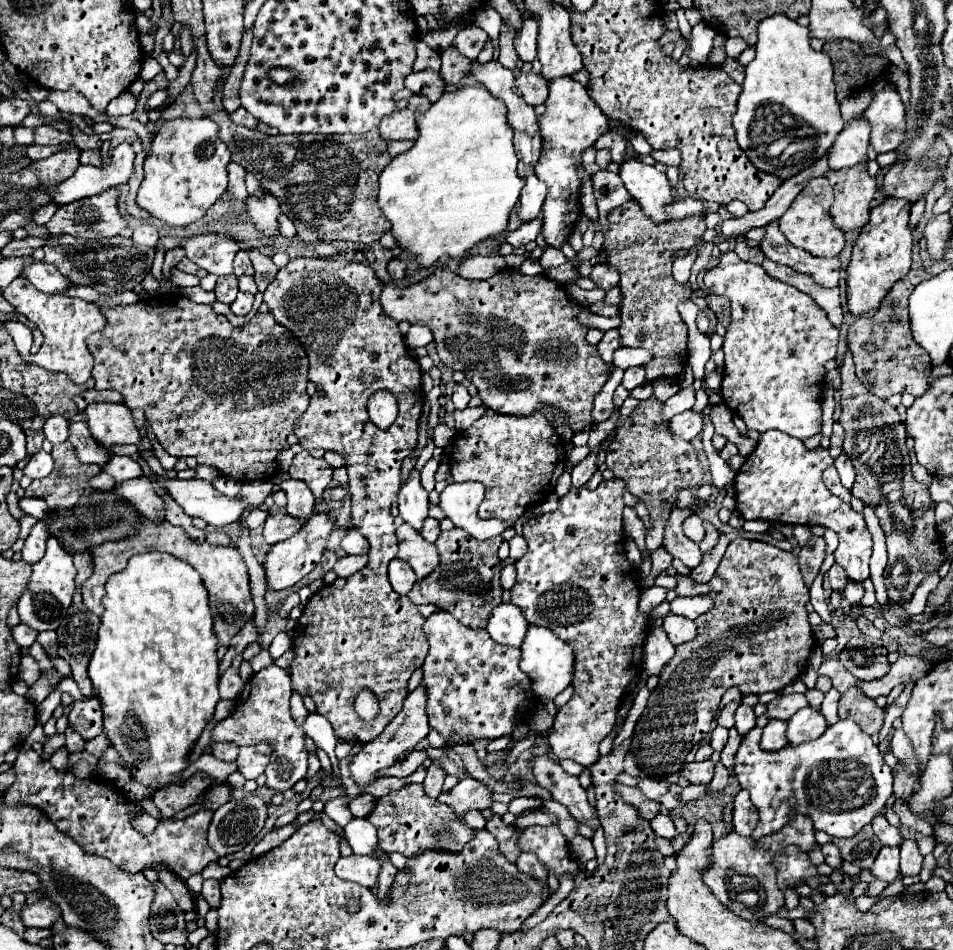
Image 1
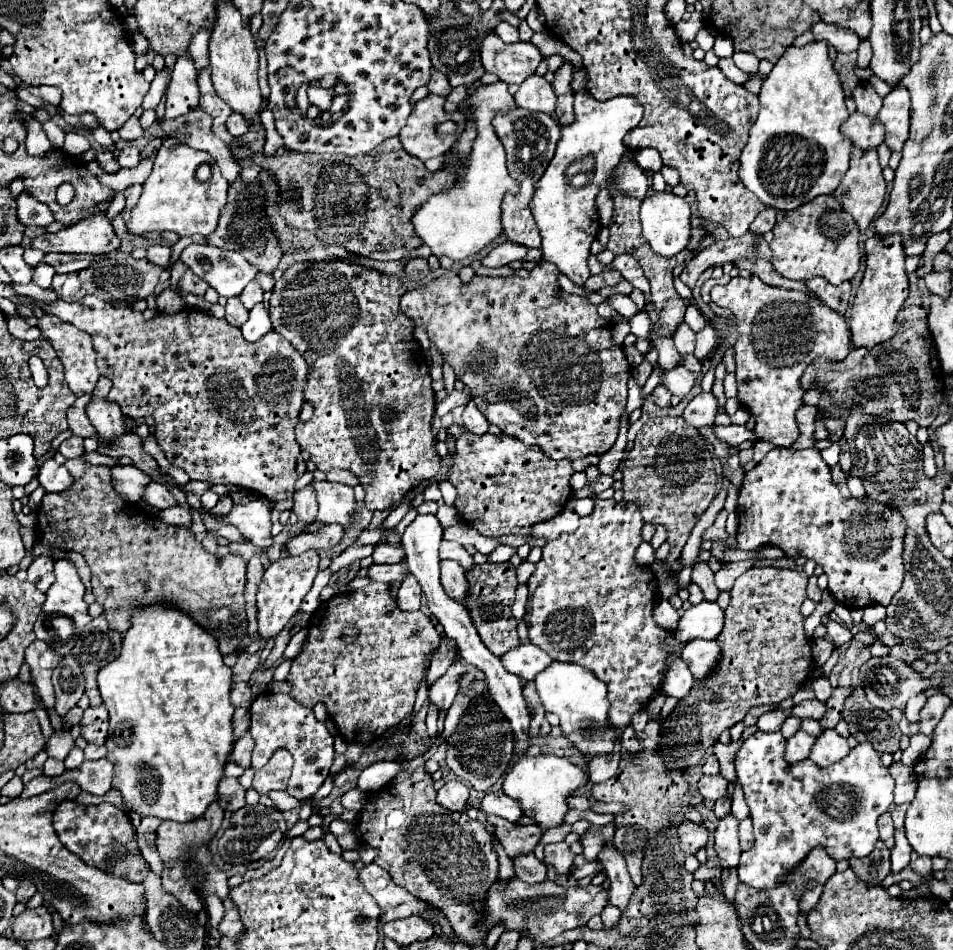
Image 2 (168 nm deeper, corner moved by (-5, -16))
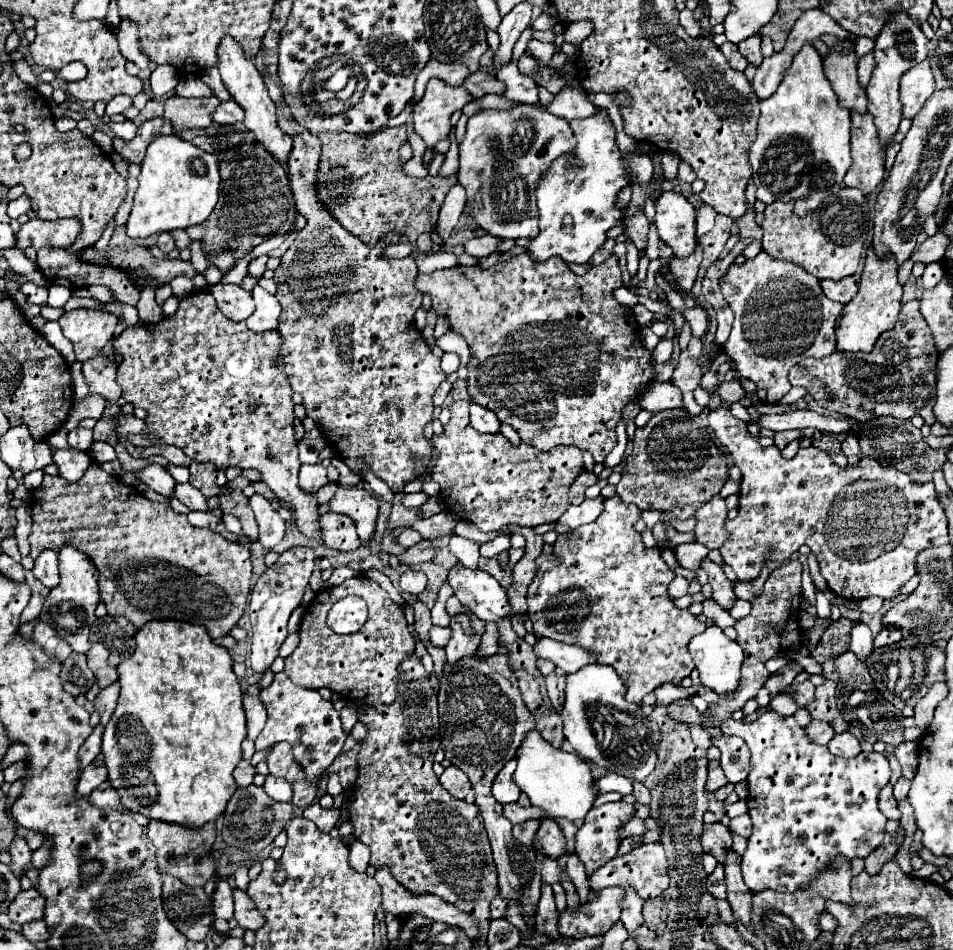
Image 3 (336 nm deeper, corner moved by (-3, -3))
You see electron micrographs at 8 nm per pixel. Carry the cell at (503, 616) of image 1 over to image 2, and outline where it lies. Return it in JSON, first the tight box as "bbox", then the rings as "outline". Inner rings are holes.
{"bbox":[501,642,553,680],"outline":[[[531,642],[519,644],[517,648],[511,648],[509,652],[505,652],[505,656],[501,656],[505,670],[521,676],[523,680],[533,680],[537,672],[551,664],[551,660],[553,660],[551,656],[547,656],[541,648],[533,646]]]}

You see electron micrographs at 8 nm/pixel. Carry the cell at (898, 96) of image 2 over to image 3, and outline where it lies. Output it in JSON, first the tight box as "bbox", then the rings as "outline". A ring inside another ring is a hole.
{"bbox":[901,59,935,119],"outline":[[[929,59],[919,63],[919,67],[909,69],[901,79],[901,103],[903,103],[903,117],[913,119],[923,103],[933,95],[935,79],[929,65]]]}

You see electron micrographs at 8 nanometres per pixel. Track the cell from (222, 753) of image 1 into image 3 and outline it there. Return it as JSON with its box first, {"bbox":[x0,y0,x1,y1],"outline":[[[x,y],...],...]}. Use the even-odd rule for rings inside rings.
{"bbox":[243,695,267,739],"outline":[[[243,695],[243,707],[245,707],[245,715],[247,715],[247,737],[257,739],[257,735],[265,727],[267,711],[265,711],[261,699],[253,697],[253,695]]]}

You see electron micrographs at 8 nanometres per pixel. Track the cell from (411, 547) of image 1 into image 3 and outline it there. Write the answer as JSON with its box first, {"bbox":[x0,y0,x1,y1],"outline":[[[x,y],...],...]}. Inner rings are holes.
{"bbox":[449,569,513,621],"outline":[[[449,569],[449,583],[455,591],[455,597],[461,599],[479,619],[499,621],[511,619],[513,609],[507,597],[507,591],[493,579],[489,573],[477,569]]]}

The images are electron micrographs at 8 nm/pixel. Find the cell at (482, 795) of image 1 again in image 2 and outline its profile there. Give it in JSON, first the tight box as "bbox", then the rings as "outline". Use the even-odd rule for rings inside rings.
{"bbox":[481,790,523,822],"outline":[[[501,790],[485,794],[485,798],[481,802],[481,812],[485,812],[487,816],[491,816],[491,814],[501,816],[509,822],[517,822],[523,816],[521,804],[517,804],[517,800],[505,796]]]}

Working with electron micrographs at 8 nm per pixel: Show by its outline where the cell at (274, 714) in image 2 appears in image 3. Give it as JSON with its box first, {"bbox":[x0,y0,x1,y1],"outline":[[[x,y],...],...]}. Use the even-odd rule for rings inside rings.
{"bbox":[255,673,347,781],"outline":[[[277,673],[271,687],[263,689],[259,697],[267,707],[269,719],[265,729],[255,741],[256,751],[269,747],[269,741],[271,746],[277,742],[289,741],[293,745],[295,759],[303,765],[307,781],[319,781],[321,773],[341,753],[343,743],[347,739],[347,733],[343,731],[343,725],[341,725],[339,711],[335,711],[333,703],[323,699],[319,691],[293,685],[285,673]]]}

